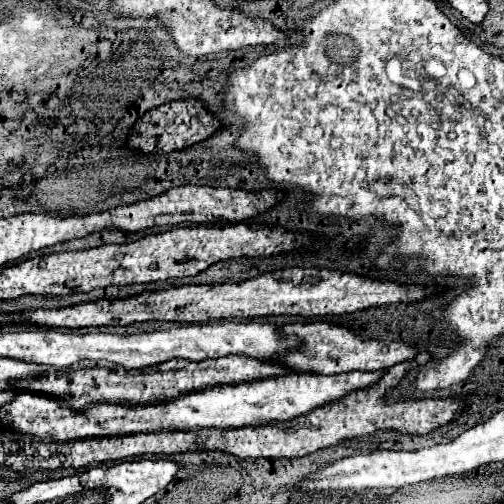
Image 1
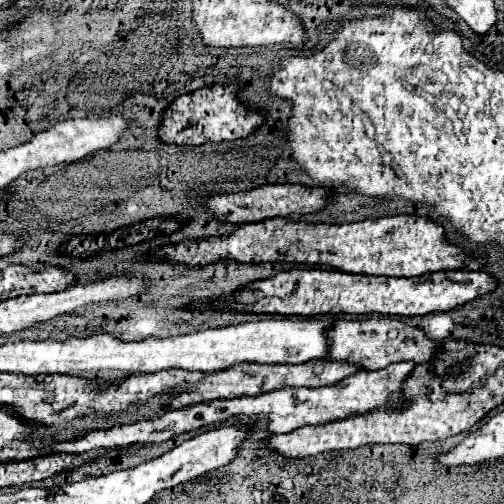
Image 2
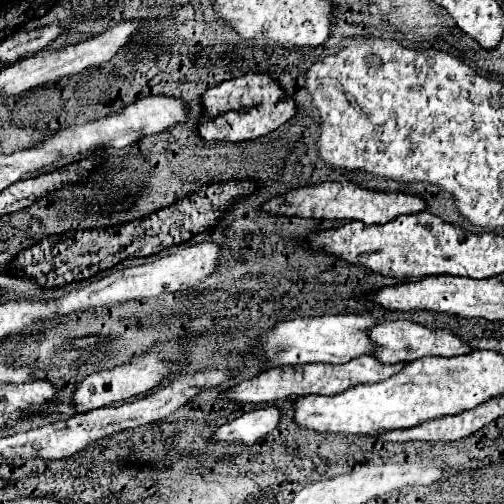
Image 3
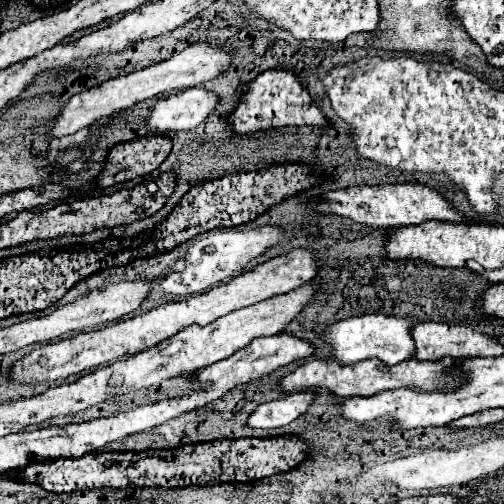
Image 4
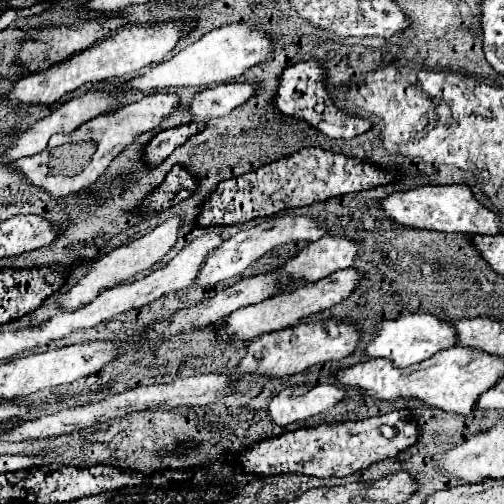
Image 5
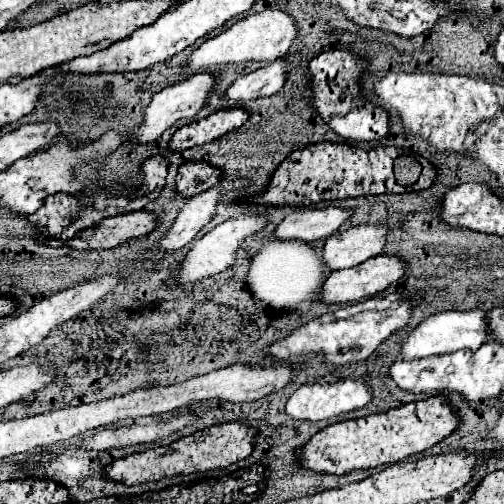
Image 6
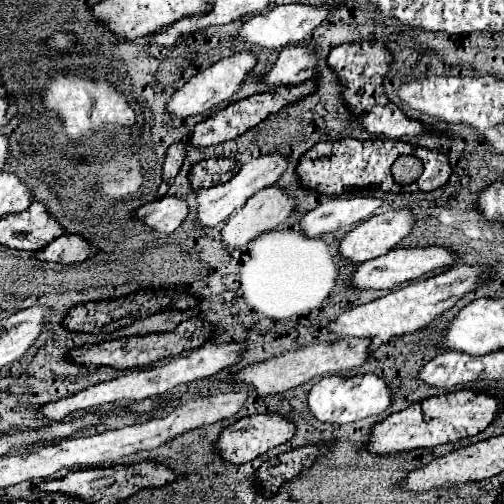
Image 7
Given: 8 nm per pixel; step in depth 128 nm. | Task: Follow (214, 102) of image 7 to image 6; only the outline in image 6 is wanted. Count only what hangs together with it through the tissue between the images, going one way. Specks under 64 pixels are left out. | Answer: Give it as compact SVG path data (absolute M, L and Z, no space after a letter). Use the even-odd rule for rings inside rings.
M202 72L202 74L194 74L194 76L190 76L190 78L182 80L182 82L176 82L172 86L164 88L164 90L160 90L152 98L150 106L146 108L146 120L140 126L140 130L138 130L136 142L142 142L142 144L152 142L152 140L160 138L164 134L164 130L168 130L176 120L194 118L198 114L198 110L206 104L208 94L216 90L216 86L218 86L218 78L214 74L210 74L210 72Z

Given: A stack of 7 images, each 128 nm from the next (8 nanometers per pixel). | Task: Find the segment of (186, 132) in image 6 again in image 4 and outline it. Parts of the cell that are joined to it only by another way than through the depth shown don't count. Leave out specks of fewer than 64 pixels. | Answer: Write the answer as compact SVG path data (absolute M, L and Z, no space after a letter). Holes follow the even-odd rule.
M162 134L116 144L110 150L104 170L98 176L94 186L108 188L108 186L122 184L150 174L166 160L166 156L170 154L170 148L172 148L170 138Z

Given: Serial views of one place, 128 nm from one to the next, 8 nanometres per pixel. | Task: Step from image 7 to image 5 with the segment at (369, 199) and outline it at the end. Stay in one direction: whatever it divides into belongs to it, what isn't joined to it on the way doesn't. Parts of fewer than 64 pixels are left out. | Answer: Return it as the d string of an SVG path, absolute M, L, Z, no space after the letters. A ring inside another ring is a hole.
M284 214L284 216L272 216L270 222L262 222L254 228L246 228L246 230L240 230L238 234L234 234L232 238L228 238L222 248L218 248L216 252L212 252L206 262L204 262L204 268L200 270L198 278L196 278L196 284L198 286L208 286L208 284L218 284L222 280L228 280L228 278L236 278L240 276L252 262L256 262L260 256L264 256L266 252L274 250L276 246L282 246L282 244L288 244L288 242L314 242L314 240L320 240L322 236L326 236L326 224L316 220L316 218L310 218L310 216L292 216L292 214Z

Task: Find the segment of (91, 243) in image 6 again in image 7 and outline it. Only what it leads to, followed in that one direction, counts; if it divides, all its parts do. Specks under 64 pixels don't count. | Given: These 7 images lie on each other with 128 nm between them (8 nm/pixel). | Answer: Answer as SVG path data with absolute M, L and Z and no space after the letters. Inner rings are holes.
M162 196L152 204L142 206L136 212L136 218L140 218L146 226L168 234L176 230L186 220L186 216L188 216L188 204L186 200L176 196ZM60 236L54 242L50 242L46 248L38 250L34 254L34 258L38 258L40 262L58 262L58 264L74 264L74 262L82 262L88 256L92 256L94 250L90 248L90 244L86 240L82 240L80 236Z

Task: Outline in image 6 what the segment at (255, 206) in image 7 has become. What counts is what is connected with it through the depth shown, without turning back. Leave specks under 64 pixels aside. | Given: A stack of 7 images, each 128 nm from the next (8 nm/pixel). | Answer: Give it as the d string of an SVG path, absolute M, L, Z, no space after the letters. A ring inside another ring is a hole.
M240 214L236 218L226 220L224 224L216 226L206 236L196 240L194 248L188 252L188 256L186 256L186 260L184 260L182 268L180 268L178 282L198 282L202 278L208 278L212 274L218 274L218 272L230 268L232 260L236 260L236 248L240 248L240 244L248 236L260 232L264 226L266 226L266 218L262 214Z

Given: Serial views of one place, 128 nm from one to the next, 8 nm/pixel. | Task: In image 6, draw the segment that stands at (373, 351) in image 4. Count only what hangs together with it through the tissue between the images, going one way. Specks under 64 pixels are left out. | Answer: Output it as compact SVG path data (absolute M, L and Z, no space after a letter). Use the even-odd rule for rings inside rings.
M472 310L472 312L440 312L424 320L410 336L408 340L402 342L402 358L404 360L418 360L418 358L428 358L428 356L438 356L438 354L450 354L462 348L476 350L480 344L490 342L488 330L486 330L486 318L488 314L484 310Z

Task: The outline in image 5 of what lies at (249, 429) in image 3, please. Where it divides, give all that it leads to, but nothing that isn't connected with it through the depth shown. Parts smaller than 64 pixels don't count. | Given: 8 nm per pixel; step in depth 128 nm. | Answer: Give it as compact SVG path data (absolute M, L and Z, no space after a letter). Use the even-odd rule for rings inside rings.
M316 384L306 388L284 388L278 396L272 398L268 414L274 424L286 426L292 422L318 416L346 398L346 392L334 384Z

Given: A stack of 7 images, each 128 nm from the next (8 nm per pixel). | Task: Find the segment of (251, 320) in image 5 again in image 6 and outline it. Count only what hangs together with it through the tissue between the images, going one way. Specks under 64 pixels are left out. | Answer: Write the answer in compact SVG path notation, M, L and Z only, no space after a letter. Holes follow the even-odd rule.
M388 254L374 256L372 260L366 260L364 264L358 264L354 268L332 272L322 286L322 302L342 304L342 302L356 302L376 296L378 292L384 292L388 286L396 284L406 274L406 270L408 270L408 262L402 260L400 256L388 256Z

